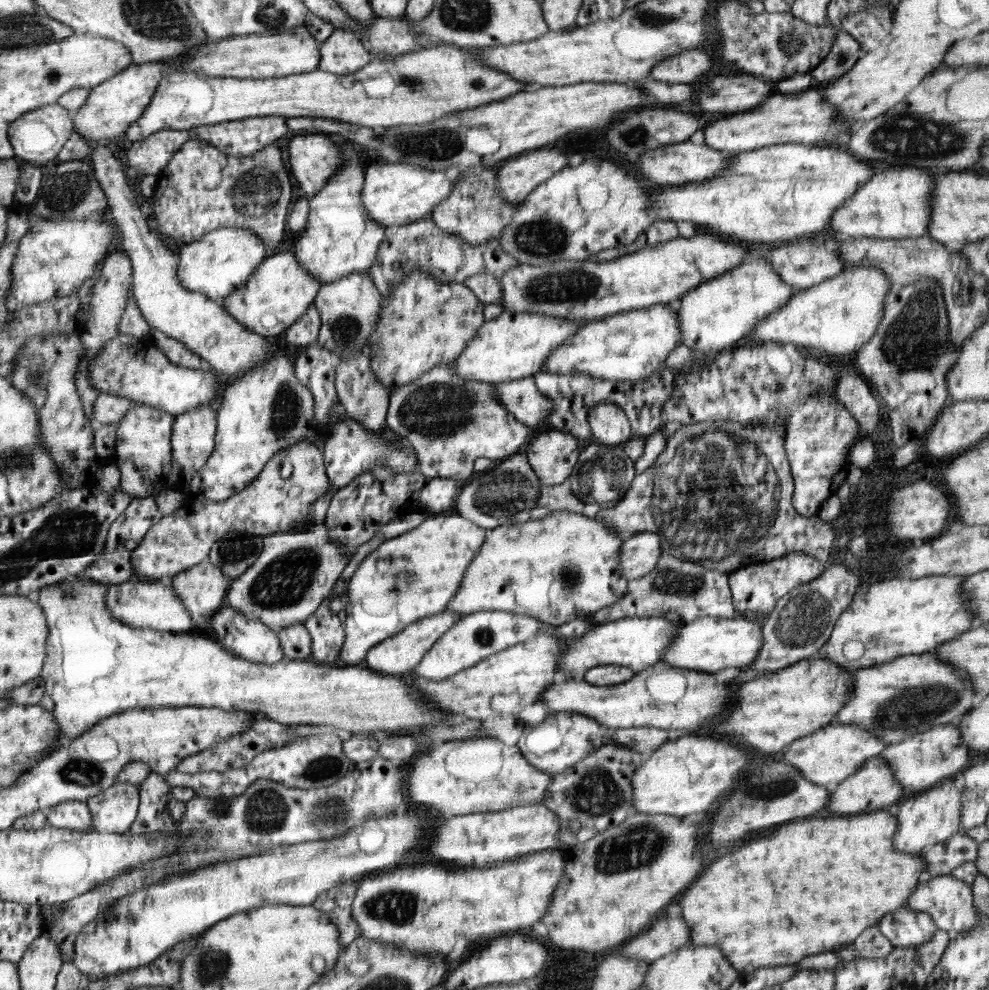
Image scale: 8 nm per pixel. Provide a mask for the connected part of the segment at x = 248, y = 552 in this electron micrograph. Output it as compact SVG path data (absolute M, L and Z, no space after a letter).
M231 533L214 545L208 560L235 580L256 562L262 549L263 539L258 535Z

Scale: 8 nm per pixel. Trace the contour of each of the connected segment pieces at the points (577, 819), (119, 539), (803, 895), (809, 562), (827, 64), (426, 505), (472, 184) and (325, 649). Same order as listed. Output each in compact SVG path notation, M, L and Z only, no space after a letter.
M610 741L571 768L555 774L542 804L560 819L562 847L584 844L634 814L632 777L645 759L642 753Z
M154 495L146 498L133 497L131 504L127 506L127 510L111 525L106 542L108 548L105 549L105 554L101 554L101 556L97 558L88 569L80 573L80 575L84 575L86 580L100 582L100 584L106 584L106 586L109 587L124 582L146 582L146 584L158 582L158 579L142 579L142 576L137 574L137 570L133 570L131 554L140 544L140 541L144 538L148 529L153 527L162 517L163 514L156 504Z
M874 811L873 813L856 814L856 816L836 816L836 818L820 818L809 820L790 821L785 823L778 830L770 832L770 836L760 836L758 840L742 846L740 850L720 858L718 862L714 862L712 866L708 866L708 874L704 874L704 878L700 878L700 882L696 882L696 886L692 886L692 890L688 890L688 894L684 894L684 898L679 904L682 906L682 918L691 929L691 940L688 944L696 946L716 946L722 948L724 956L728 958L728 962L739 973L752 973L760 967L776 967L784 965L794 965L800 962L802 958L810 956L810 954L820 954L832 951L835 946L852 944L860 933L864 930L878 925L880 920L890 912L896 909L905 908L907 900L918 886L918 877L925 871L927 864L922 860L920 853L904 854L904 852L896 852L894 850L894 834L896 834L898 822L895 816L884 811Z
M788 553L787 556L770 562L750 565L735 570L730 575L731 595L735 606L741 611L771 613L780 597L785 597L793 588L812 582L825 571L823 563L804 553Z
M839 28L836 40L823 61L810 71L813 89L834 82L844 76L858 62L858 50L861 46L850 34Z
M427 479L419 494L419 508L434 514L442 514L455 508L455 496L460 488L460 482L452 479Z
M486 168L480 174L471 174L459 179L451 196L435 206L430 218L436 226L447 235L456 236L467 241L472 246L478 246L487 240L499 239L503 236L505 226L515 218L520 203L511 203L497 189L498 168Z
M332 589L319 608L304 621L312 641L309 660L333 664L339 658L346 633L346 626L337 615L342 610L342 597L346 597L346 592L337 594Z

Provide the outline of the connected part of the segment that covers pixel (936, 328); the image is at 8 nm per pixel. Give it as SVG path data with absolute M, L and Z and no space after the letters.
M921 278L908 286L893 287L887 295L887 301L884 301L884 317L876 333L854 354L860 372L872 388L876 388L876 392L890 410L889 418L894 422L892 441L898 449L909 441L922 441L935 423L936 416L950 403L946 374L949 374L952 366L956 364L958 354L948 342L948 322L943 288L937 284L935 278Z

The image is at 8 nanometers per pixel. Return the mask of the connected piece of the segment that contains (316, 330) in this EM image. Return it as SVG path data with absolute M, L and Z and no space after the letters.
M313 305L304 315L288 328L284 338L293 349L308 347L316 344L322 329L322 319L319 311Z

